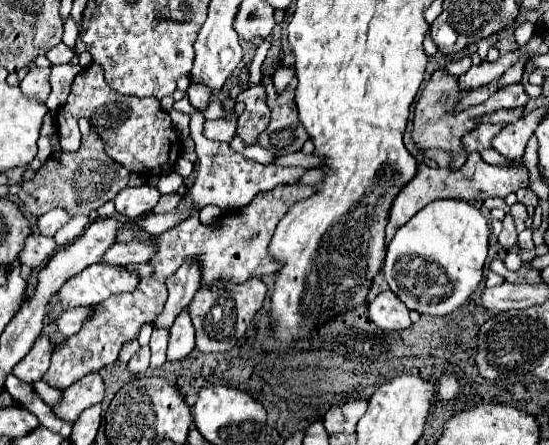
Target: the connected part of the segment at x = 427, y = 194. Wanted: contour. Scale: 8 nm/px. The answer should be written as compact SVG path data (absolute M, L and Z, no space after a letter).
M474 152L474 154L468 154L464 166L458 170L430 168L426 164L420 164L414 180L410 180L410 184L406 184L406 188L402 188L402 192L398 192L398 196L394 198L394 204L390 208L390 224L386 226L386 246L390 244L390 240L394 238L400 226L404 226L418 210L422 210L426 204L434 200L454 198L454 200L466 200L466 202L472 202L472 200L482 202L486 198L506 198L510 192L516 192L520 188L530 188L530 174L522 160L512 160L510 166L496 166L496 164L484 162L480 154Z

